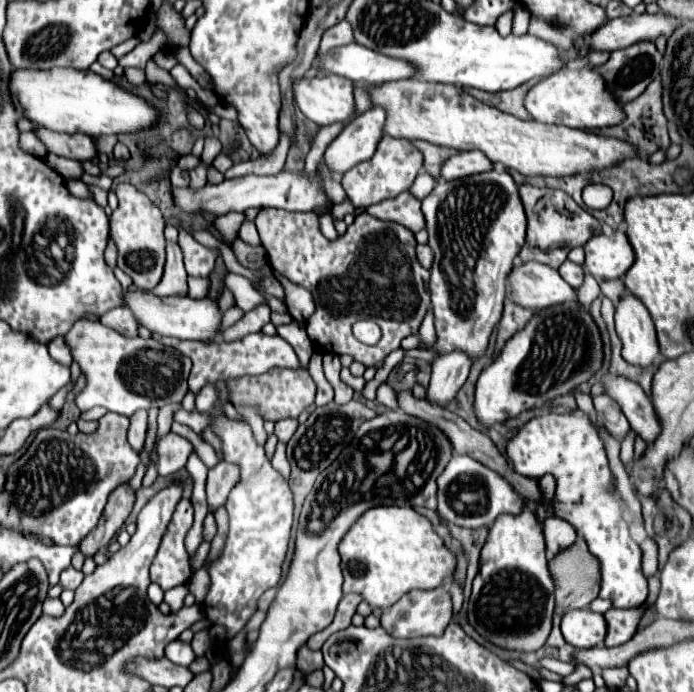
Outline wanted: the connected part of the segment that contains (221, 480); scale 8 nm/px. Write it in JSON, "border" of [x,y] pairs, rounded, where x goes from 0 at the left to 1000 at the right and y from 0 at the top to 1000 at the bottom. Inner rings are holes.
{"border":[[[316,668],[310,676],[301,679],[301,691],[298,691],[298,728],[301,728],[301,740],[304,743],[316,731],[324,728],[327,714],[333,711],[336,699],[341,699],[341,676],[336,676],[336,671]]]}

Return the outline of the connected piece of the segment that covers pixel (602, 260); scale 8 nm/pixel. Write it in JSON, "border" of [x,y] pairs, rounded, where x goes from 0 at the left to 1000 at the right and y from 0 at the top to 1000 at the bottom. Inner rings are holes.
{"border":[[[886,335],[880,344],[857,341],[843,353],[843,393],[857,405],[889,405],[901,396],[912,376],[912,358],[901,335]],[[886,341],[886,344],[883,344]]]}

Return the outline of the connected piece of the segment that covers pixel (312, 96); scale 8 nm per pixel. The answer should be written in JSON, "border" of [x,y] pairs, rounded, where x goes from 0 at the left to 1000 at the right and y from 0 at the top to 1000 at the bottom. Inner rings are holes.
{"border":[[[494,110],[434,113],[422,121],[431,159],[457,182],[500,176],[512,165],[509,118]]]}

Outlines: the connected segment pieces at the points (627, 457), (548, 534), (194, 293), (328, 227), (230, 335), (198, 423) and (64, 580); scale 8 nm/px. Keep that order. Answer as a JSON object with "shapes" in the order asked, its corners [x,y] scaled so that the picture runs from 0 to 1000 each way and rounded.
{"shapes":[[[[912,621],[901,630],[901,636],[895,639],[895,668],[898,671],[906,671],[906,668],[912,668]]],[[[788,746],[782,757],[785,772],[785,789],[788,789],[788,809],[794,812],[805,798],[826,789],[831,780],[831,772],[826,769],[823,757],[814,757],[814,751],[803,751]]],[[[272,399],[272,428],[275,431],[298,428],[301,413],[304,413],[304,399],[298,399],[298,402],[278,402],[278,399]]],[[[463,309],[463,312],[460,312],[460,329],[463,329],[463,338],[465,338],[468,344],[474,344],[474,347],[483,347],[483,344],[486,344],[486,335],[483,335],[477,309]]],[[[385,439],[367,442],[365,448],[353,451],[353,457],[341,468],[336,468],[333,474],[324,477],[321,491],[341,491],[341,488],[350,488],[350,486],[356,486],[362,480],[376,477],[388,465],[388,454],[390,454],[390,448],[388,448]]],[[[255,592],[252,598],[249,598],[249,607],[252,610],[258,610],[258,613],[267,613],[267,616],[272,616],[278,624],[284,624],[287,630],[293,627],[293,621],[295,621],[295,601],[301,601],[298,595],[295,598],[290,598],[290,595],[267,595],[267,592]]],[[[97,821],[97,824],[91,824],[88,827],[88,838],[85,838],[85,844],[88,844],[88,850],[99,850],[99,853],[108,853],[117,841],[120,841],[120,827],[114,827],[114,824],[108,824],[108,821]]]]}

